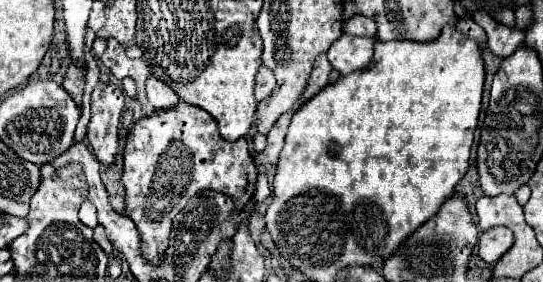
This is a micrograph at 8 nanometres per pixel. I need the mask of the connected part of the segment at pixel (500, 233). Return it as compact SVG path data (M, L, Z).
M491 227L487 229L481 239L477 253L485 263L495 263L501 255L505 255L513 245L513 233L507 227Z

